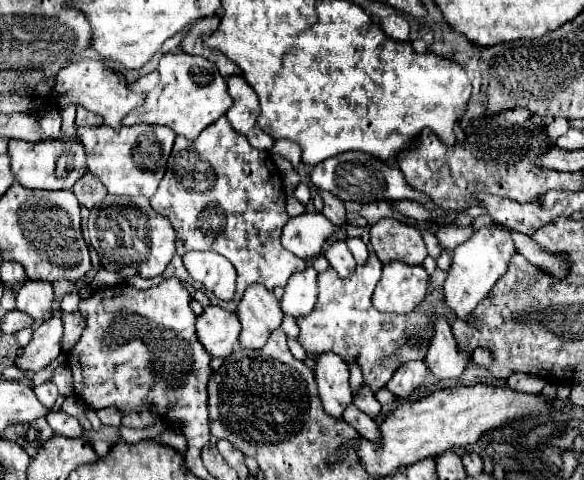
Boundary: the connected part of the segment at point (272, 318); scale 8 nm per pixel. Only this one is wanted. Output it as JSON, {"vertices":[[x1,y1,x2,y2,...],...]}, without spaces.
{"vertices":[[250,285,250,289,246,289,236,315,242,323,240,343,248,349,266,345,270,333,280,327,284,317,274,293,266,291,262,285]]}

